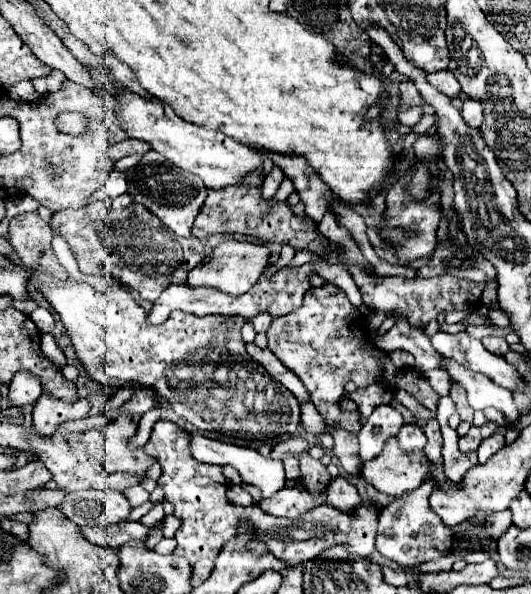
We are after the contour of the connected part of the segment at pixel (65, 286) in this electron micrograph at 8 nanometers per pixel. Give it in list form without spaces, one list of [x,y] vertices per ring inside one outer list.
[[[45,275],[39,283],[39,291],[59,313],[87,377],[103,387],[119,387],[127,381],[159,387],[159,383],[163,383],[165,369],[171,367],[179,355],[187,355],[193,333],[205,333],[213,347],[225,349],[233,355],[243,355],[245,351],[245,341],[241,339],[241,327],[245,319],[239,317],[195,317],[191,313],[173,311],[165,323],[153,327],[147,321],[145,311],[127,291],[117,285],[111,285],[105,293],[99,293],[87,285],[87,281],[73,279],[71,275],[67,275],[67,279]]]

